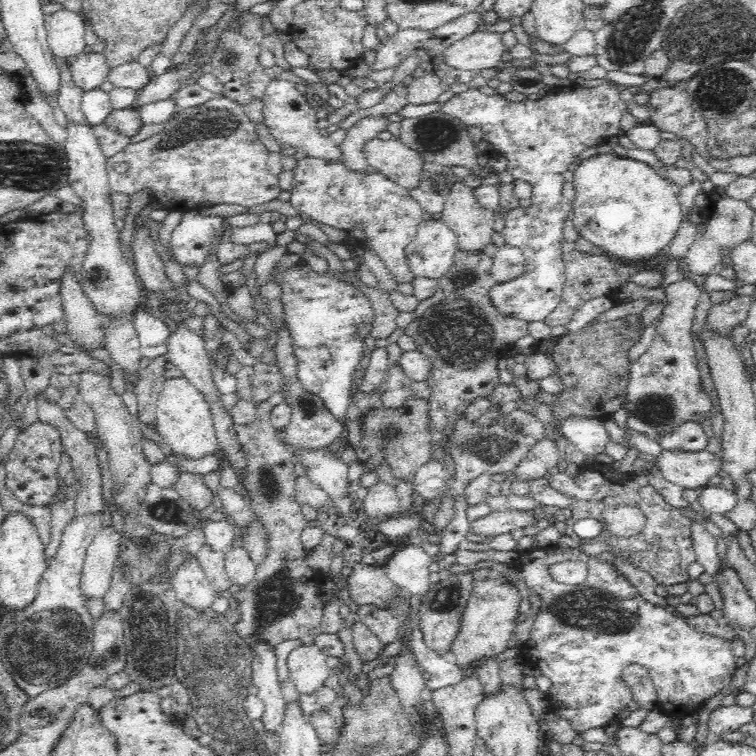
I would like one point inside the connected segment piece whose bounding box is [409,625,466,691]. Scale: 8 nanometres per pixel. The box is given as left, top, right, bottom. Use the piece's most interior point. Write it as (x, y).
(443, 673)

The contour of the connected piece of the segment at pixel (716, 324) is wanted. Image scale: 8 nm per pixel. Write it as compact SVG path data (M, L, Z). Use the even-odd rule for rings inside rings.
M732 294L732 298L712 304L707 316L708 327L718 334L731 334L732 330L747 320L753 297Z

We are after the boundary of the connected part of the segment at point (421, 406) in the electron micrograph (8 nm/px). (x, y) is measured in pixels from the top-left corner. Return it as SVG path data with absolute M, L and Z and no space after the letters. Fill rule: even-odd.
M415 397L408 398L404 405L397 408L370 409L360 424L362 440L358 446L354 446L357 461L362 464L365 473L376 471L382 462L386 462L396 480L412 484L417 471L432 462L428 410L427 402Z

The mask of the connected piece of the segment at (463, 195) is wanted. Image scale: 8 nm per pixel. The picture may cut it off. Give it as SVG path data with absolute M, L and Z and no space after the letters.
M457 180L442 209L440 220L456 234L458 250L472 255L490 244L494 218L495 211L485 209L476 201L472 187Z

